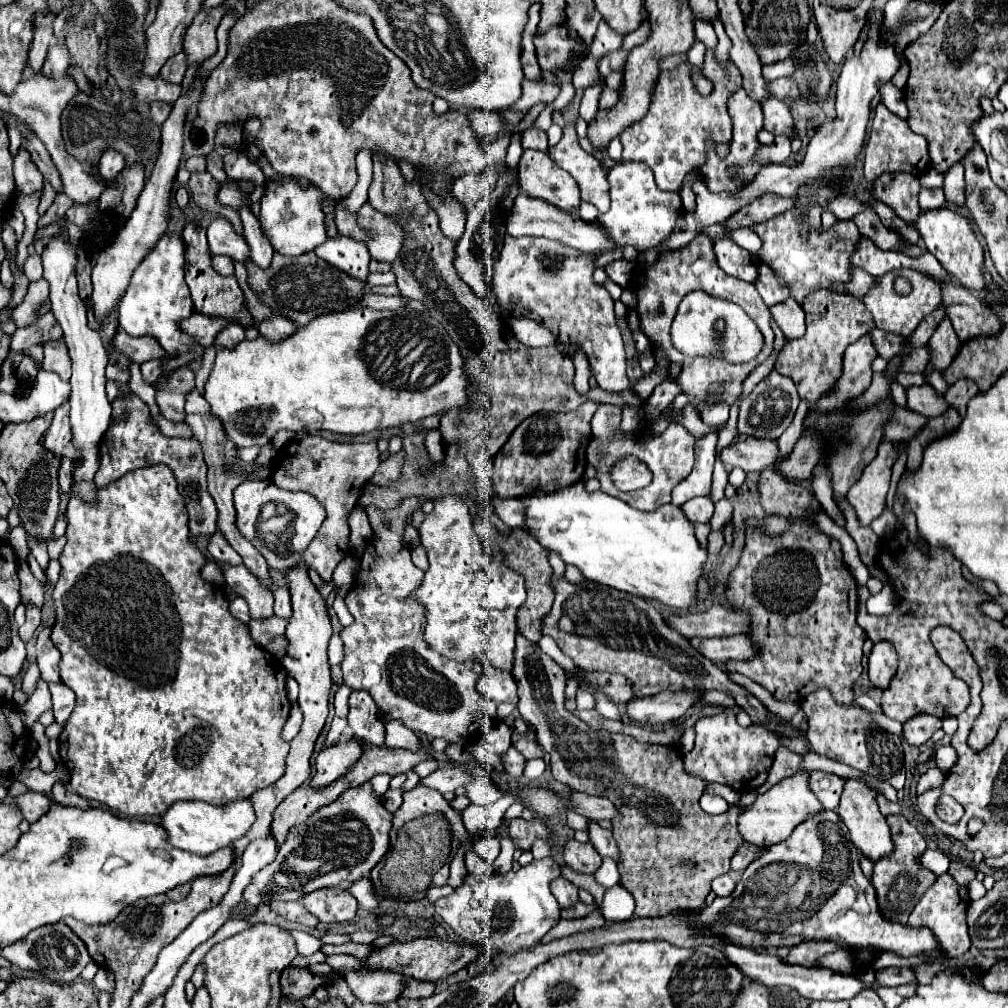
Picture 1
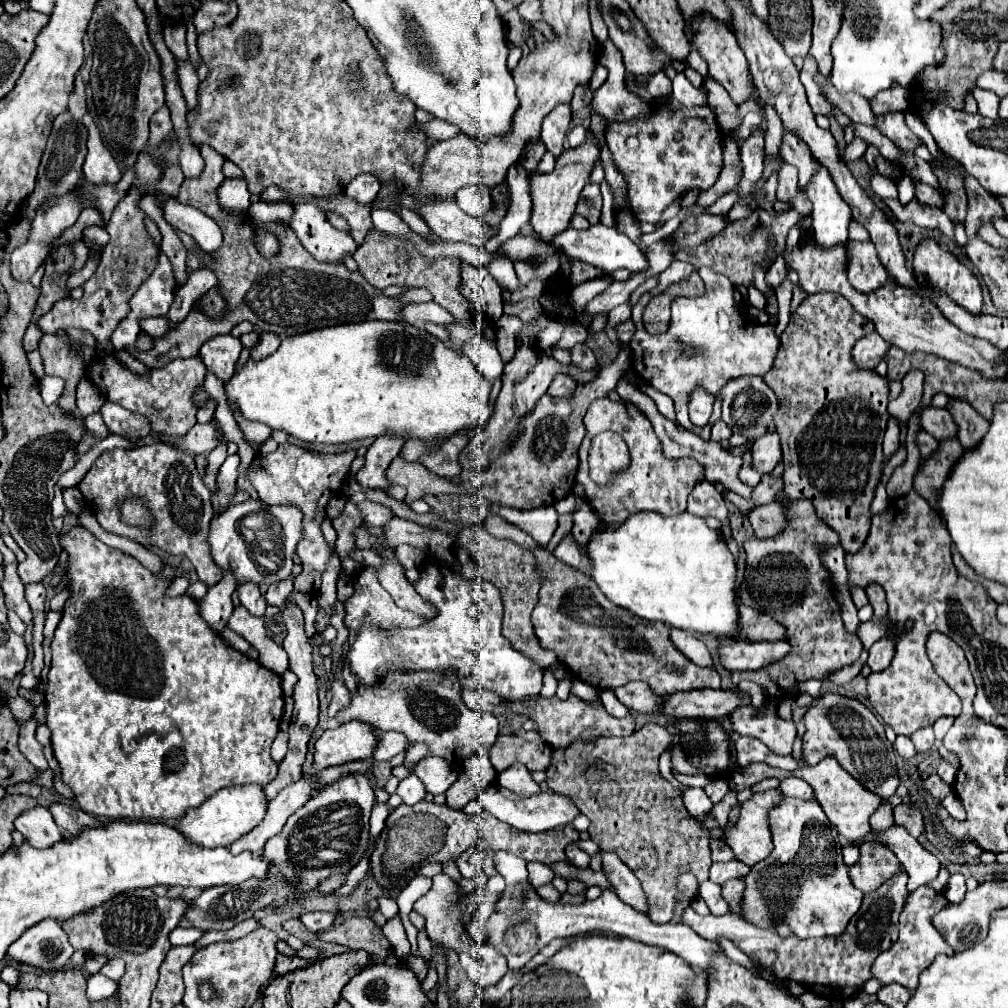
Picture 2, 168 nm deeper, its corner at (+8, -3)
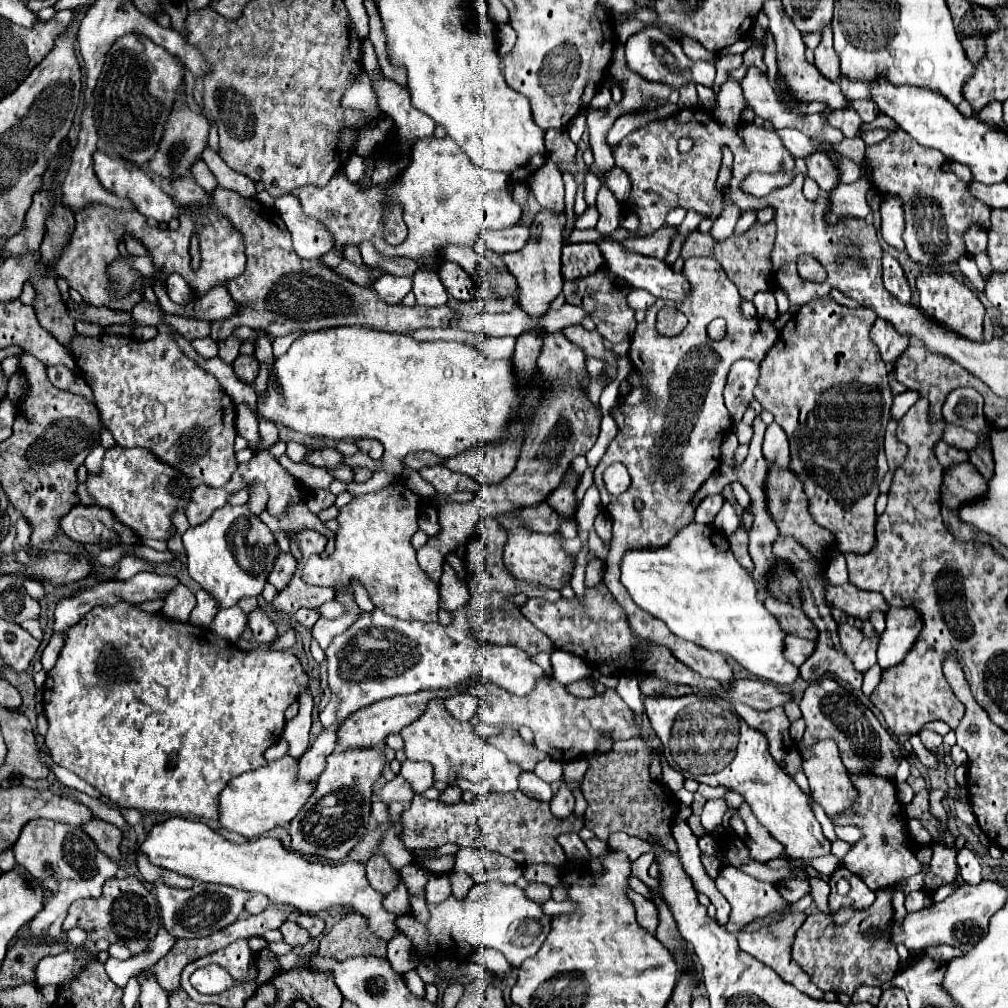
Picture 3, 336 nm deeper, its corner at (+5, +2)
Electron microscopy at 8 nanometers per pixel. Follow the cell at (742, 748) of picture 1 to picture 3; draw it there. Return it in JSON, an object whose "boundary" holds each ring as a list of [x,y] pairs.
{"boundary":[[[661,753],[661,771],[663,771],[661,781],[663,781],[671,791],[679,791],[679,789],[683,787],[683,775],[681,775],[679,771],[675,771],[675,769],[667,763],[667,759],[665,759],[663,753]]]}

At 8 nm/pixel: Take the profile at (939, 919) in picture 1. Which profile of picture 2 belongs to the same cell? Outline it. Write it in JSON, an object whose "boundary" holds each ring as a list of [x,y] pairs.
{"boundary":[[[920,886],[918,890],[908,894],[904,910],[900,914],[900,938],[888,952],[884,952],[876,958],[876,964],[872,966],[872,972],[876,972],[874,978],[882,980],[884,984],[896,982],[896,984],[908,988],[910,992],[914,992],[918,986],[920,974],[934,962],[934,958],[938,954],[946,954],[946,956],[954,954],[952,948],[948,948],[948,944],[944,942],[940,932],[936,932],[936,928],[930,922],[932,914],[940,912],[940,908],[944,908],[946,904],[948,904],[948,900],[940,892],[936,892],[928,886]]]}

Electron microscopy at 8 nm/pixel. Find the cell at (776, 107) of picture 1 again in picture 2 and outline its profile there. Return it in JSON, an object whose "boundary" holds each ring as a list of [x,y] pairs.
{"boundary":[[[792,132],[784,134],[782,148],[780,148],[780,158],[798,168],[798,176],[800,176],[802,186],[808,184],[808,180],[820,168],[820,164],[814,160],[812,152],[808,152],[808,146],[802,140],[796,140],[796,136],[792,136]]]}

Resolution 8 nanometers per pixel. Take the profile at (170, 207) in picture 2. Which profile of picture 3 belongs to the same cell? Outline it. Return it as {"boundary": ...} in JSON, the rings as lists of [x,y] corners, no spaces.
{"boundary":[[[97,151],[97,153],[93,155],[93,159],[95,159],[95,175],[97,175],[97,179],[101,181],[101,185],[103,185],[105,189],[113,191],[113,193],[119,195],[119,197],[129,197],[129,199],[135,203],[135,207],[137,207],[137,211],[139,211],[141,215],[153,217],[153,219],[165,221],[165,223],[169,223],[171,219],[179,219],[179,215],[181,215],[179,205],[175,205],[173,199],[171,199],[167,193],[163,193],[163,191],[151,181],[149,175],[145,175],[145,173],[139,171],[139,169],[129,169],[123,161],[111,159],[111,157],[105,155],[103,151]]]}

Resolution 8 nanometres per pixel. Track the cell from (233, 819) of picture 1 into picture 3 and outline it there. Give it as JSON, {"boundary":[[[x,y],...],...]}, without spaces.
{"boundary":[[[285,755],[273,763],[267,763],[265,767],[247,771],[231,779],[217,797],[217,811],[219,811],[219,817],[215,821],[217,827],[253,839],[277,827],[279,823],[289,823],[315,789],[313,783],[297,783],[295,775],[297,775],[297,759]]]}

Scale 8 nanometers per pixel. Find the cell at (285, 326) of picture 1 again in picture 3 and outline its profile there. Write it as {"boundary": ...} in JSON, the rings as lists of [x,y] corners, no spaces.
{"boundary":[[[239,355],[233,361],[233,369],[243,383],[253,383],[259,375],[259,361],[255,355]]]}

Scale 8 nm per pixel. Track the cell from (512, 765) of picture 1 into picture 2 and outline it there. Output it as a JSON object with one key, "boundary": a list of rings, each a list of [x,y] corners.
{"boundary":[[[514,764],[514,768],[508,768],[504,772],[498,774],[498,784],[502,788],[508,788],[510,792],[516,792],[520,796],[532,796],[532,794],[540,794],[540,786],[532,780],[528,768],[524,768],[522,764]]]}

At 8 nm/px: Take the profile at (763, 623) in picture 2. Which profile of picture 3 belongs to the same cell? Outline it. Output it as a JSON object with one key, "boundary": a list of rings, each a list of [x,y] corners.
{"boundary":[[[767,597],[763,601],[763,605],[775,619],[779,619],[779,625],[785,633],[803,637],[803,639],[811,639],[811,641],[817,639],[817,635],[819,635],[817,627],[811,623],[811,619],[807,619],[807,615],[803,613],[803,609],[799,605],[781,603],[775,597]]]}

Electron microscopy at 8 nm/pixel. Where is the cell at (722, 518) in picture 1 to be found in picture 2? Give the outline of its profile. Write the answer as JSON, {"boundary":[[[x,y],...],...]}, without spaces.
{"boundary":[[[687,511],[672,517],[660,516],[656,512],[638,512],[632,514],[620,528],[612,528],[608,524],[604,526],[606,532],[592,534],[588,542],[588,556],[592,578],[614,604],[640,618],[658,620],[666,626],[696,634],[710,634],[718,640],[736,640],[740,636],[736,564],[722,536],[710,529],[701,517]]]}

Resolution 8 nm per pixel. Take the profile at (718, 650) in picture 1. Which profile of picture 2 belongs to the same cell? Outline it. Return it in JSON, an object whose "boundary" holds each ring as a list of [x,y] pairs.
{"boundary":[[[786,640],[778,642],[732,642],[720,648],[720,662],[730,672],[744,670],[762,670],[768,664],[782,660],[790,652],[790,644]]]}

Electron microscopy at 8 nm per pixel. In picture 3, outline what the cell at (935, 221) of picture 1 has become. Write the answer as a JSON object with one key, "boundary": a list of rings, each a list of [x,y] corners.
{"boundary":[[[923,271],[917,277],[917,289],[919,289],[919,307],[937,323],[949,327],[951,331],[969,337],[969,339],[983,339],[983,317],[985,307],[979,301],[979,297],[965,285],[961,277],[955,277],[951,273],[941,271]]]}

